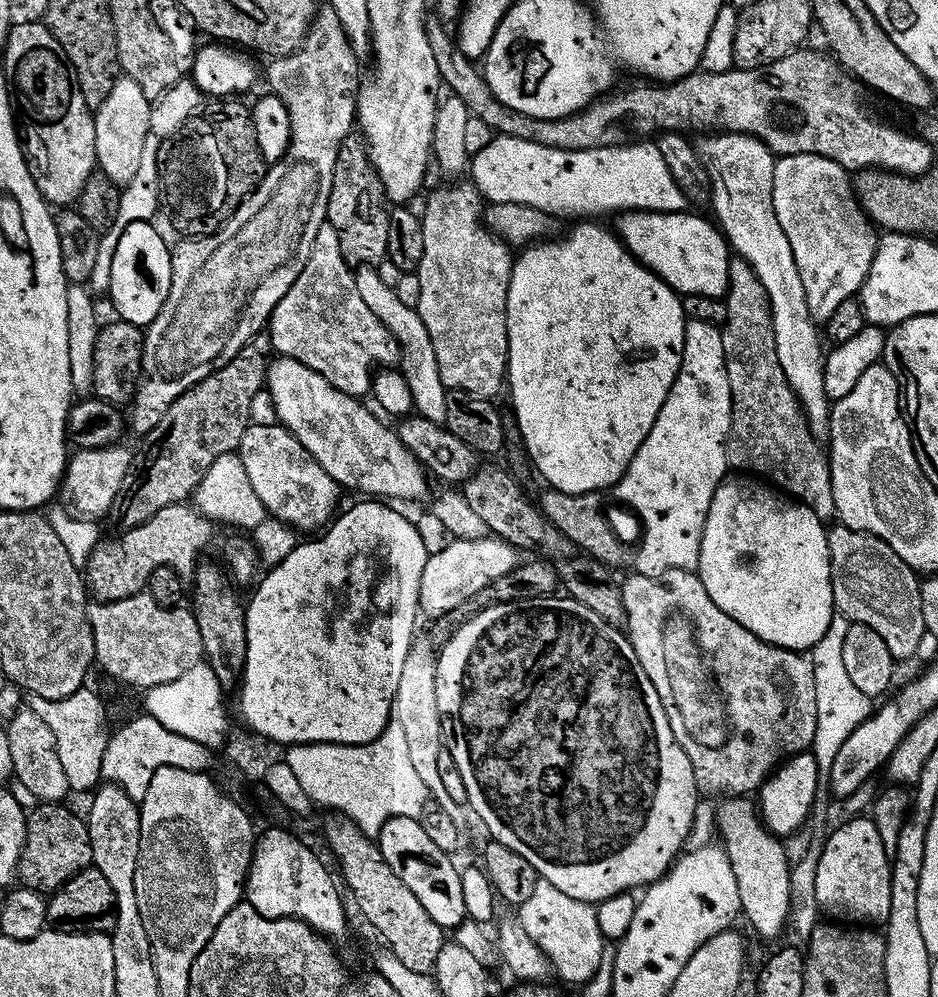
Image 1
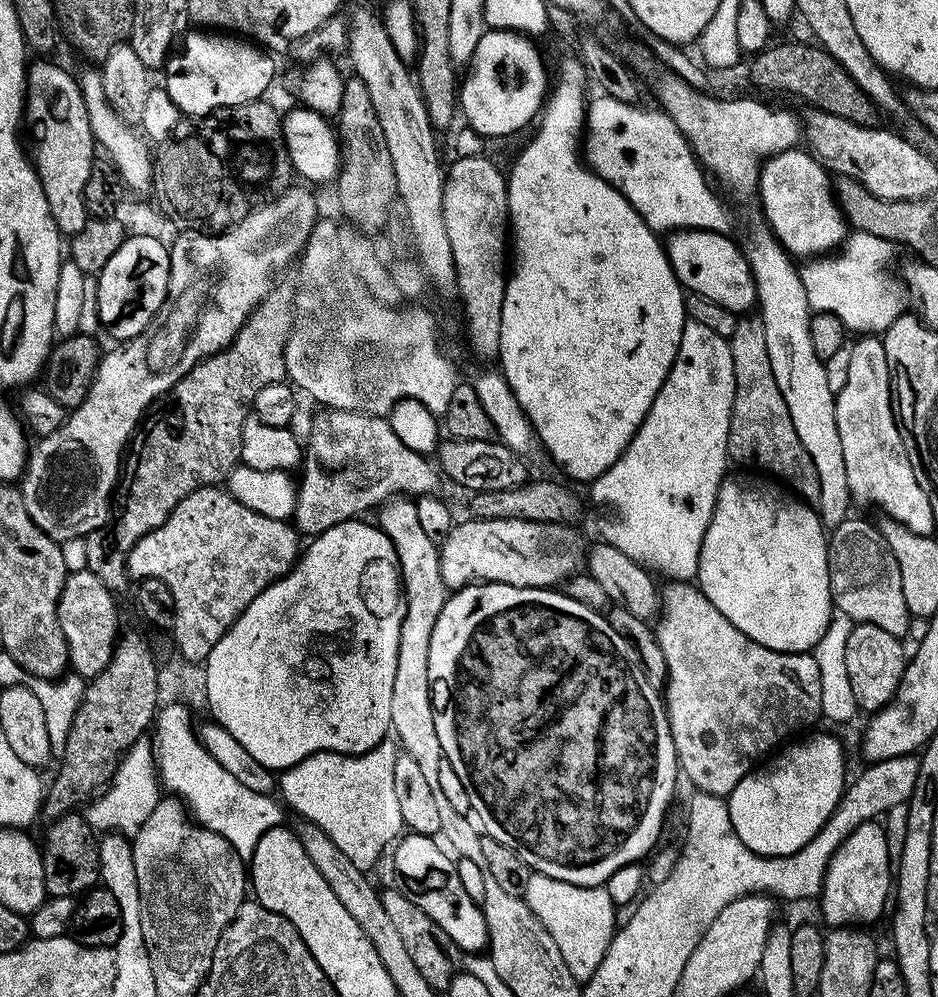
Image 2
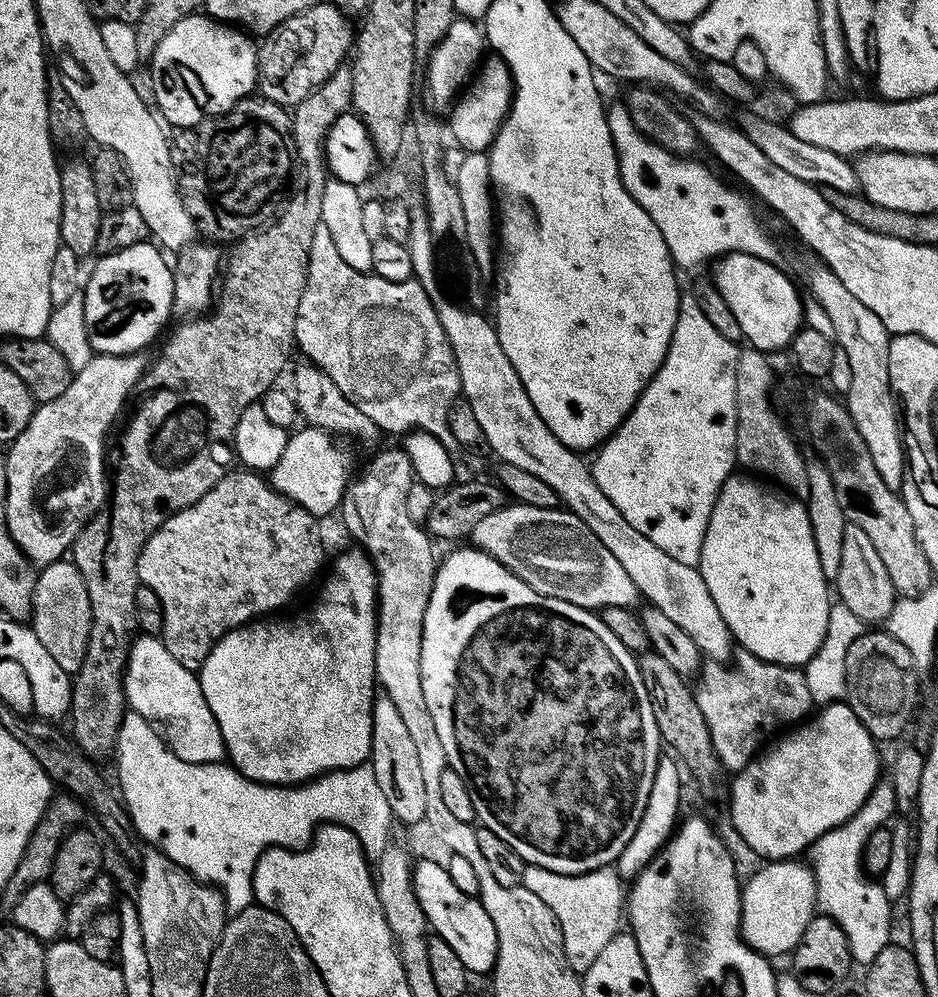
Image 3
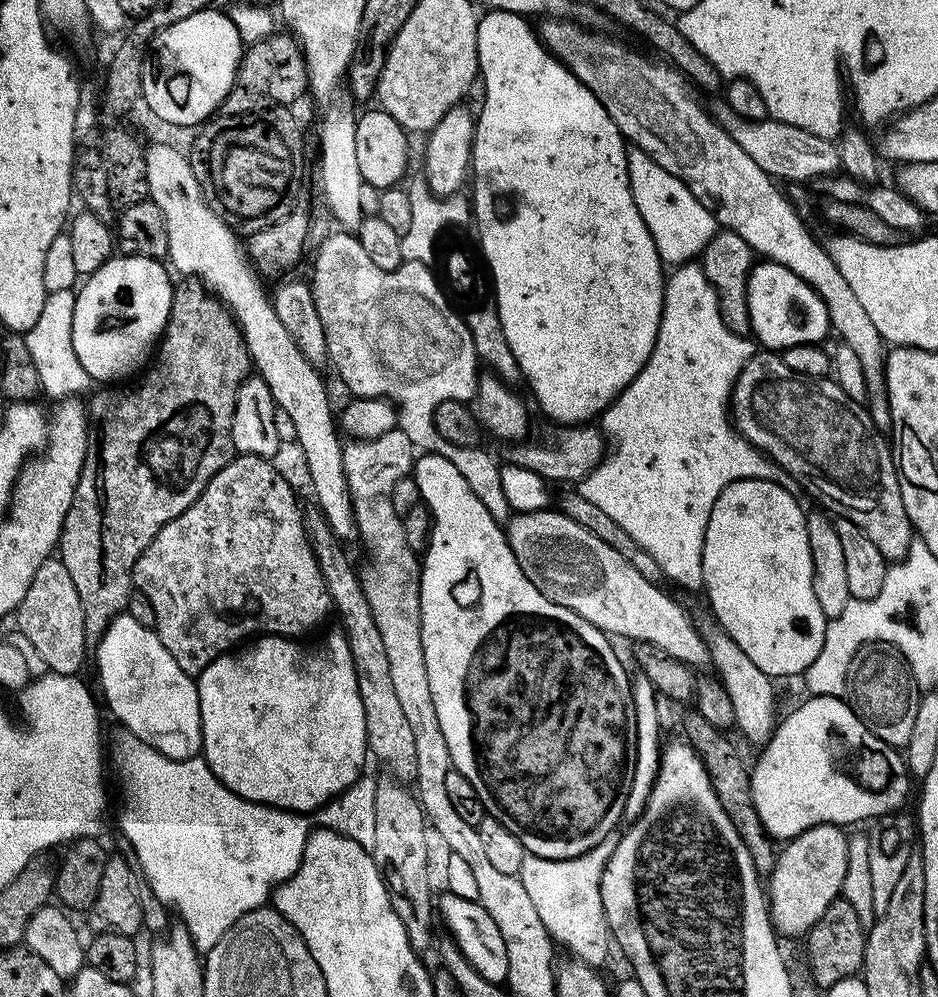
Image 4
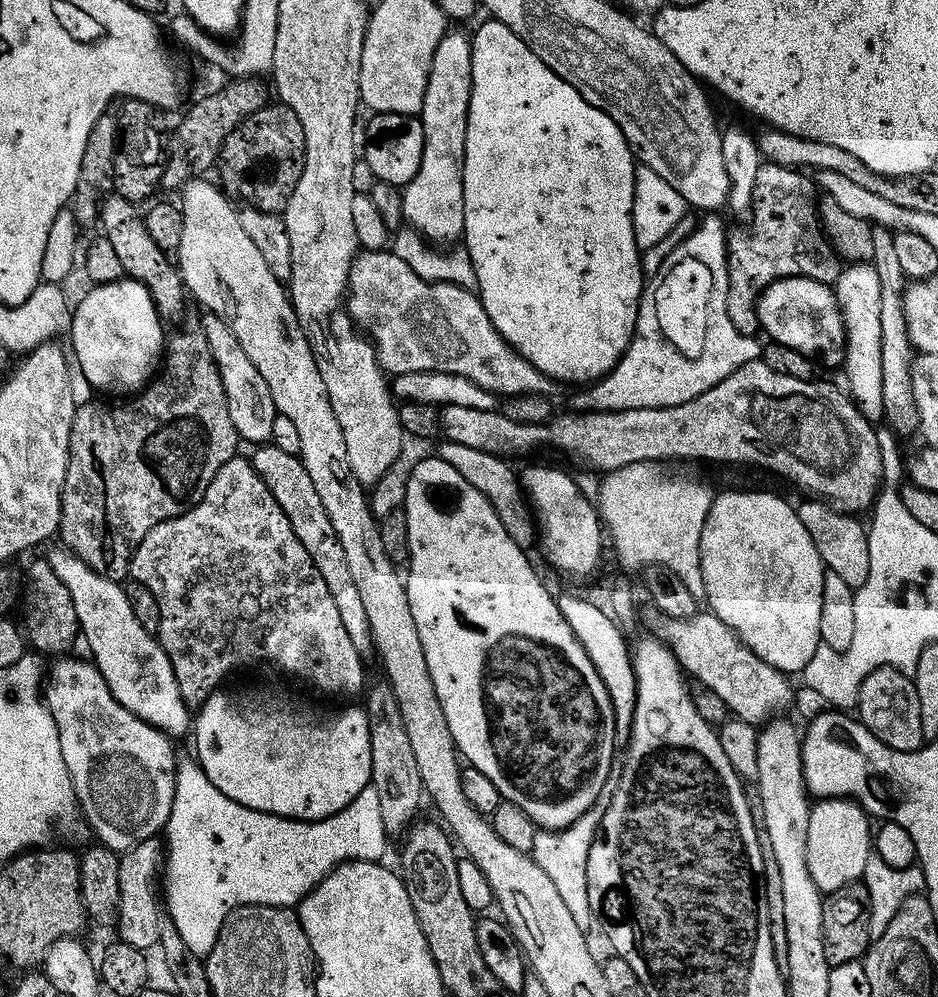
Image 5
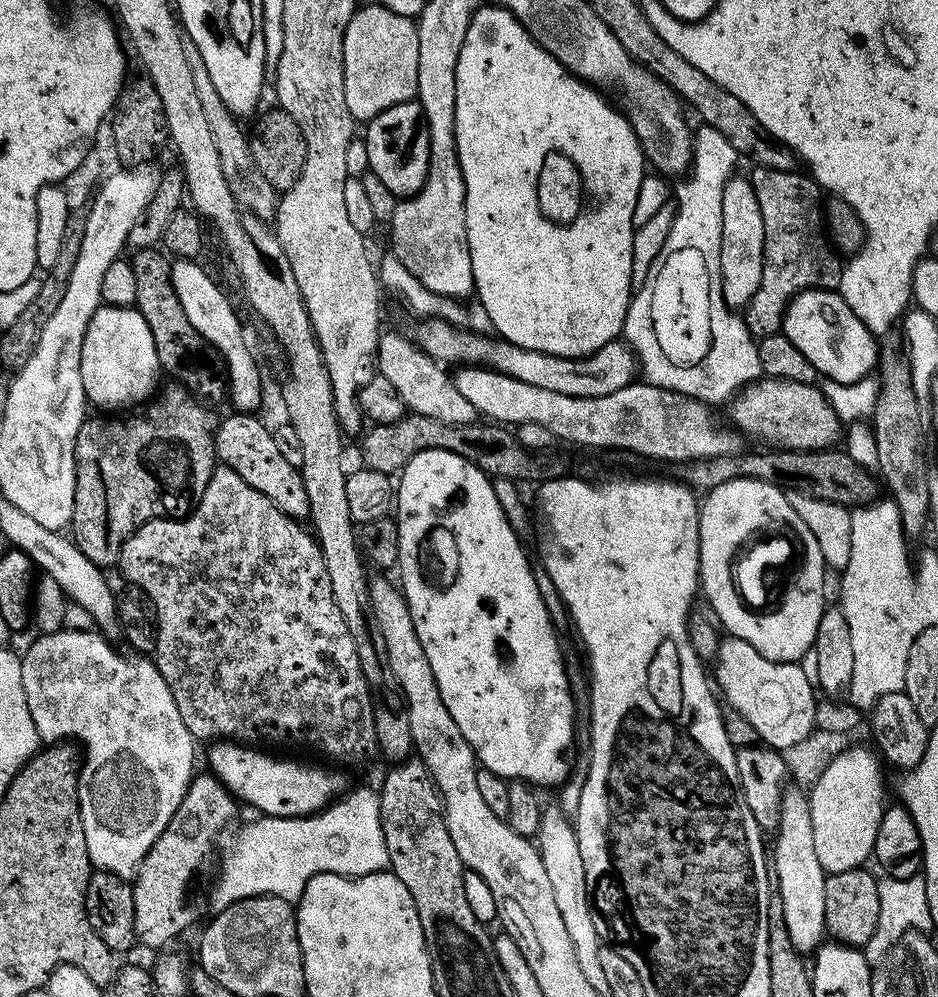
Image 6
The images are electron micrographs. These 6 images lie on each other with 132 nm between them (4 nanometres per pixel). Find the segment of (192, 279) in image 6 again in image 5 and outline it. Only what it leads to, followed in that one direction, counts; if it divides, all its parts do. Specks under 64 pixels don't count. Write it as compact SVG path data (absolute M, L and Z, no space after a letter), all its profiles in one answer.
M208 314L205 317L202 327L210 346L210 354L220 368L226 402L230 406L230 422L234 422L234 430L240 435L241 441L248 443L249 440L252 446L267 444L272 439L271 430L278 415L274 398L270 398L270 386L266 386L266 378L258 374L258 369L254 362L250 362L246 350L242 350L242 345L238 338L234 338L230 326L226 326L226 322L222 322L222 318L217 316Z

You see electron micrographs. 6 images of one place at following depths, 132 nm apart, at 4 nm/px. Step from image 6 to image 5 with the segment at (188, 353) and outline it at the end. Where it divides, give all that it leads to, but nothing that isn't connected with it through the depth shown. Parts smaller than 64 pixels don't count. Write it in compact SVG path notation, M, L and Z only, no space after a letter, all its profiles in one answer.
M113 194L106 197L100 204L99 231L110 242L110 246L114 246L114 254L118 254L118 259L122 261L124 276L146 286L161 321L180 320L184 316L186 289L179 267L170 259L169 253L158 250L154 238L150 238L150 230L146 230L141 209L136 208L139 207L133 201L121 196Z

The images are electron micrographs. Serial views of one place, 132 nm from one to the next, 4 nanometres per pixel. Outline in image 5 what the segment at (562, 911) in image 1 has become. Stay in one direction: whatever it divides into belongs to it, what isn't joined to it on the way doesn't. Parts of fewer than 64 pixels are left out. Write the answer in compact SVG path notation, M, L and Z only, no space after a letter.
M598 802L568 828L537 829L534 836L534 846L530 853L535 863L541 866L554 886L557 887L558 894L562 896L562 902L569 907L570 914L574 917L574 922L577 922L579 928L585 932L591 929L590 924L593 925L594 922L589 902L589 891L586 889L586 862L599 824L605 816L606 808L605 803Z

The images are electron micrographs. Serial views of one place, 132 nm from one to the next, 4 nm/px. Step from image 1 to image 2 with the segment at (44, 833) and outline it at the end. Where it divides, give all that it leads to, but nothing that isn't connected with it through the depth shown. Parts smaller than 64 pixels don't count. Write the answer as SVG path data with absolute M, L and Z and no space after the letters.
M79 811L67 812L47 825L48 837L42 840L44 858L44 881L49 897L79 897L90 888L97 887L100 880L100 846L95 831Z

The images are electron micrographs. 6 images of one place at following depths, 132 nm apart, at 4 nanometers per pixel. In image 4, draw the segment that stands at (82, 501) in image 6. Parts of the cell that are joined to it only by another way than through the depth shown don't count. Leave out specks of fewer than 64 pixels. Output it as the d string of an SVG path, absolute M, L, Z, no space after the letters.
M184 276L175 281L172 289L172 305L168 315L168 325L164 328L164 334L158 344L158 351L151 361L152 369L141 378L137 384L125 383L123 386L104 386L101 392L93 391L91 393L92 401L87 401L86 411L88 413L88 456L84 459L84 472L81 475L80 488L86 490L88 487L100 487L100 509L97 510L96 516L100 520L80 520L79 503L72 504L70 510L64 519L60 543L58 545L58 557L66 566L67 573L70 574L71 581L78 592L78 598L81 599L82 610L85 618L85 642L88 646L96 646L103 638L104 631L110 626L116 616L123 613L128 606L128 596L134 590L132 582L132 571L138 562L138 558L154 542L154 538L178 514L182 514L190 505L196 501L206 490L210 478L222 470L232 461L234 449L232 447L232 419L234 418L234 406L238 398L238 390L243 386L253 371L252 359L248 357L248 348L244 345L244 335L240 333L240 327L236 325L236 319L232 313L205 288L203 282L197 276Z

